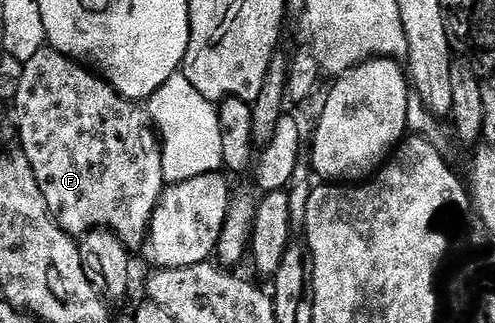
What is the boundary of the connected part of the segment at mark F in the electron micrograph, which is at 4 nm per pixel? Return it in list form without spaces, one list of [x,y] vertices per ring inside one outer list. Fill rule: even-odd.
[[[51,48],[30,56],[21,70],[24,71],[16,86],[16,122],[20,125],[18,146],[26,160],[30,160],[30,168],[34,168],[49,212],[67,234],[79,236],[87,230],[112,230],[129,251],[139,251],[148,237],[152,213],[166,185],[160,139],[147,109],[130,98],[123,98],[89,67]]]

